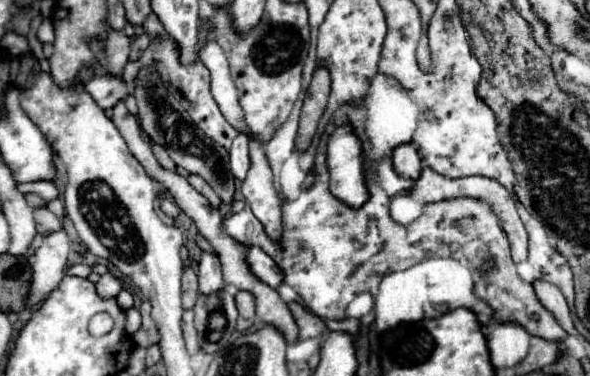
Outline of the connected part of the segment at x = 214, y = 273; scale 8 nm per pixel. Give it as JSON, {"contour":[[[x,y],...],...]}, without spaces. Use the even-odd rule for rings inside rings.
{"contour":[[[204,251],[202,259],[200,259],[200,271],[198,271],[198,281],[200,281],[200,293],[208,293],[208,291],[218,291],[220,287],[224,287],[224,279],[222,279],[222,263],[218,259],[216,253],[212,251]]]}

